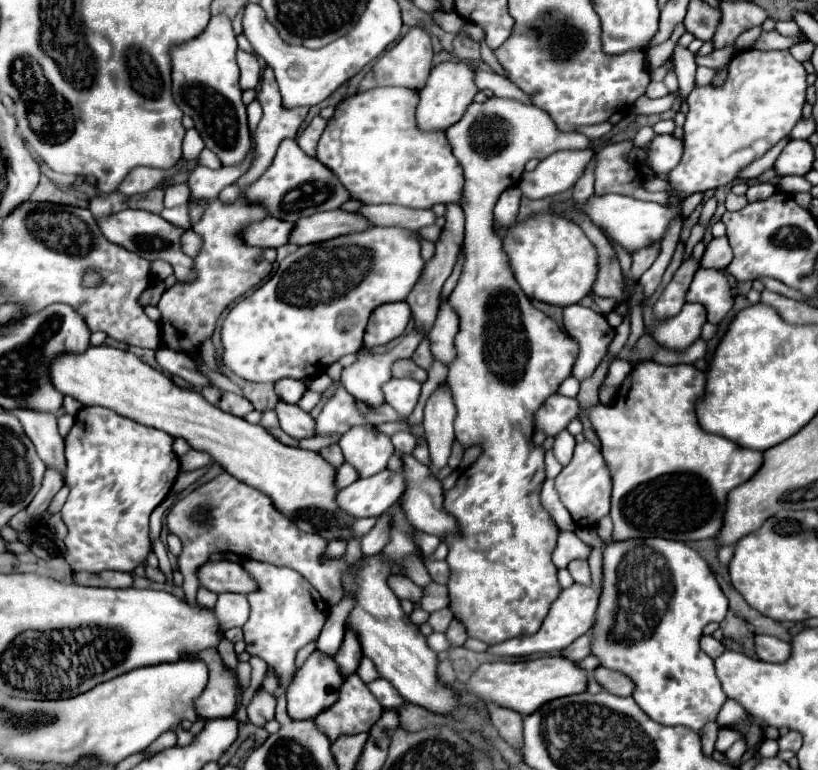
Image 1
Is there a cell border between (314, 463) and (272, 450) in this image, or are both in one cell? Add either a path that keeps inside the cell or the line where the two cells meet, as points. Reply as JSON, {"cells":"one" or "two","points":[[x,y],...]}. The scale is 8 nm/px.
{"cells":"one","points":[[293,453]]}

